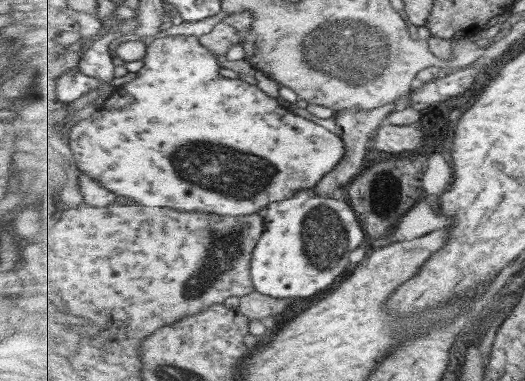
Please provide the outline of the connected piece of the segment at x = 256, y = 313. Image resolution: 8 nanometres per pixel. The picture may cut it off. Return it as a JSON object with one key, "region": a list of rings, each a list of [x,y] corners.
{"region":[[[255,290],[240,298],[237,310],[250,319],[263,320],[269,316],[281,316],[292,302],[293,299],[273,298]]]}

